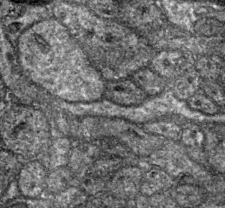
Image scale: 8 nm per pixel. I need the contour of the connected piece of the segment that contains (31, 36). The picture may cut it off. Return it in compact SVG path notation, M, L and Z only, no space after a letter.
M56 18L34 23L18 38L16 53L26 77L52 96L69 102L93 102L104 97L106 80L91 64L85 51Z

